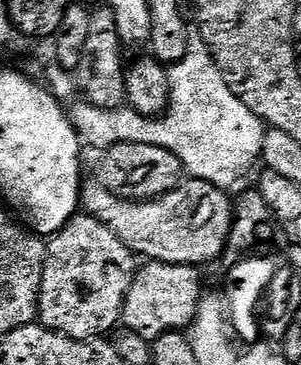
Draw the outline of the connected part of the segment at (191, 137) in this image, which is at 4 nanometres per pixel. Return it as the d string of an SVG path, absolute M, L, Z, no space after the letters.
M196 29L189 35L188 53L185 59L169 66L169 103L165 114L159 117L148 118L140 115L135 109L123 105L118 109L104 109L91 104L88 100L79 99L69 106L68 116L77 131L79 140L90 150L96 149L99 153L124 142L142 143L145 146L156 146L162 150L172 151L180 159L183 170L193 179L204 181L231 190L242 177L246 176L257 163L259 164L266 138L265 122L256 116L244 102L235 95L231 88L224 83L217 72L214 57L203 42L203 37Z

